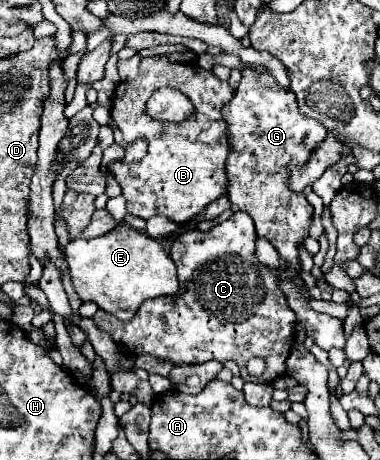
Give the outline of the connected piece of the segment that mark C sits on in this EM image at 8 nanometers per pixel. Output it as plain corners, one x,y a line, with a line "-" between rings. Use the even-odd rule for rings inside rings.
235,212
229,220
207,232
195,228
179,234
171,246
171,258
177,264
181,294
177,298
153,298
153,302
145,302
129,322
117,322
117,318
105,314
105,310
97,310
93,322
129,354
151,354
159,360
171,362
173,366
233,360
239,364
243,380
273,382
277,376
285,374
285,360
294,342
295,314
289,310
281,290
277,290
277,274
269,272
255,258
255,240
253,220
245,212
-
255,356
263,358
267,364
267,370
257,378
247,372
247,362

